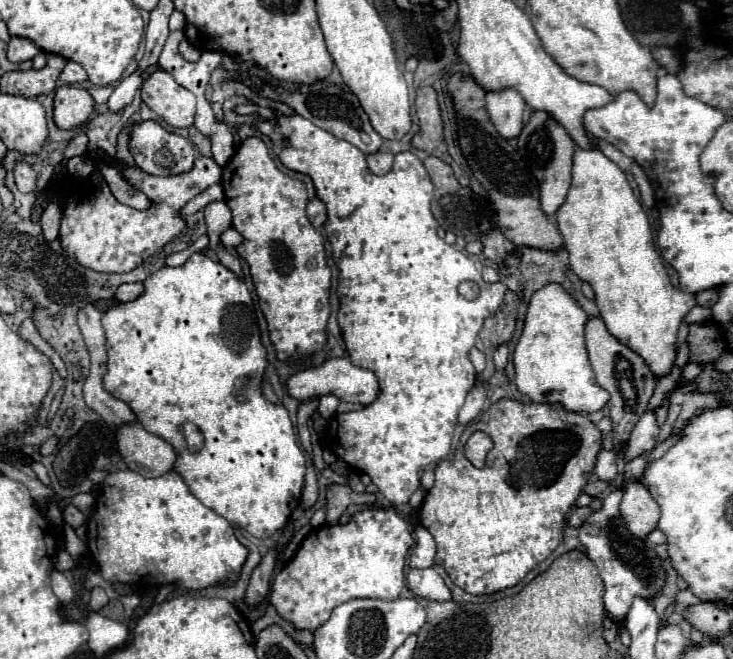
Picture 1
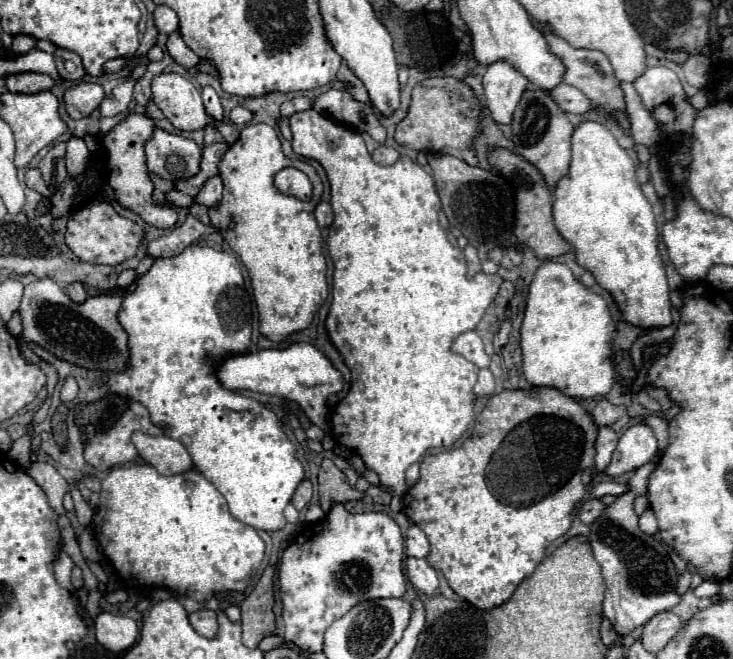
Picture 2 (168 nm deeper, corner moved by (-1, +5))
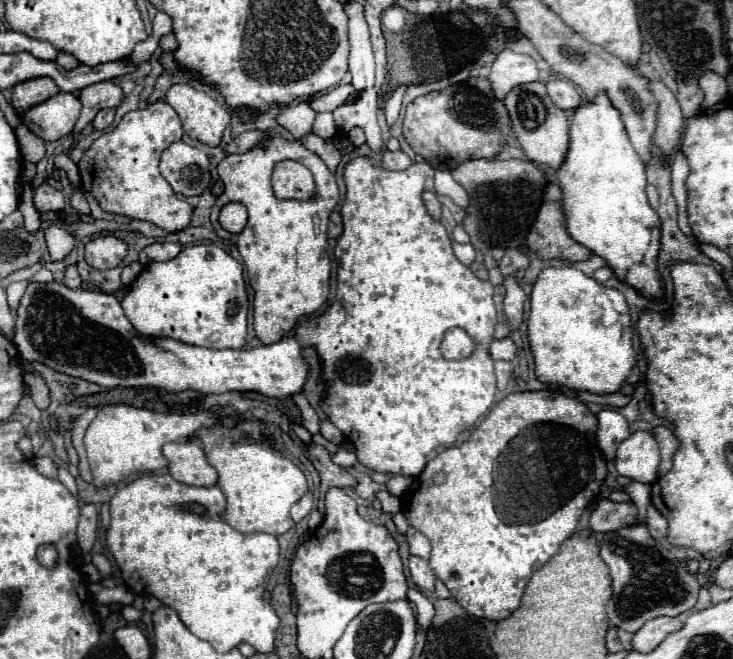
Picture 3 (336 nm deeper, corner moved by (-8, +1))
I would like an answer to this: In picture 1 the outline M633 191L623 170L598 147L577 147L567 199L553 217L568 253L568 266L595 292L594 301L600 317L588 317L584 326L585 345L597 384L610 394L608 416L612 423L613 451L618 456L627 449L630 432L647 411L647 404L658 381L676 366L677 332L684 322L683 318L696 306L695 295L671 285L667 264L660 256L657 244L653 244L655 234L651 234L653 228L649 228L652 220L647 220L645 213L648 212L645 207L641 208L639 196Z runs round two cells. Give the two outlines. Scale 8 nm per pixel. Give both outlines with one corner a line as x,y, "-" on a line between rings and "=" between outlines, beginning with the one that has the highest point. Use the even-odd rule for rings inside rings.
598,147
576,148
573,156
572,182
567,199
554,215
556,227
561,233
564,249
568,253
568,266
581,281
588,282
595,292
594,301
605,326
621,344
639,354
657,381
667,376
676,366
678,355
677,332
683,318
696,306
695,295
682,292
671,285
667,264
660,256
657,244
653,244
648,214
641,208
639,196
633,192
626,174
607,158
=
588,317
584,326
584,337
587,355
595,373
596,382
610,394
608,416
612,423
612,439
615,444
613,451
621,456
623,451
627,449
631,430
641,415
647,411
647,404
649,404
658,381
639,354
621,344
608,332
601,317

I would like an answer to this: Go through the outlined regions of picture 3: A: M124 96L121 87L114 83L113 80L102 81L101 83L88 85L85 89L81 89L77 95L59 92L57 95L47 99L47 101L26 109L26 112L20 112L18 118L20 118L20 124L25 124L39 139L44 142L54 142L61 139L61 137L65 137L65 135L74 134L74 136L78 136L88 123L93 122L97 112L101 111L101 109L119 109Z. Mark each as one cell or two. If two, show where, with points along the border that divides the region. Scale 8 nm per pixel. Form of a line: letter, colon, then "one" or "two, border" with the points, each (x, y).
A: two, border (77, 95), (81, 108), (72, 128), (73, 133)

